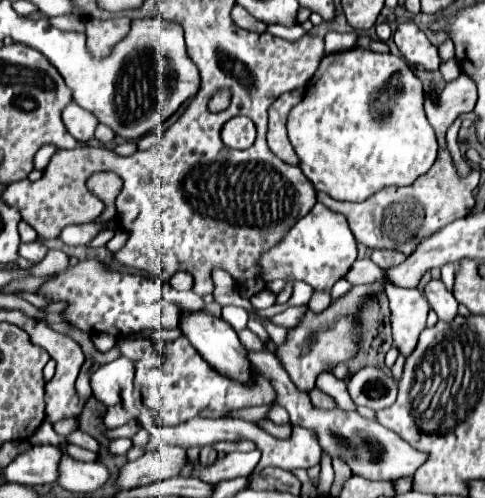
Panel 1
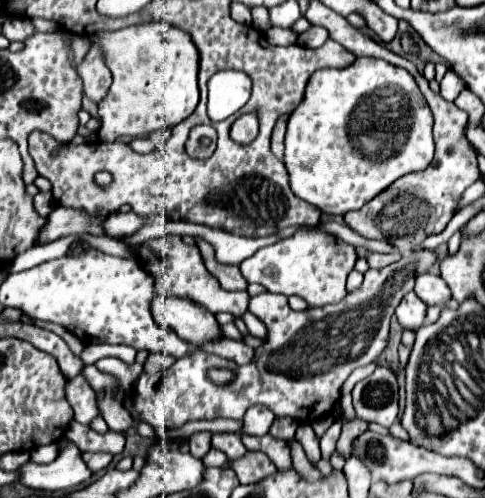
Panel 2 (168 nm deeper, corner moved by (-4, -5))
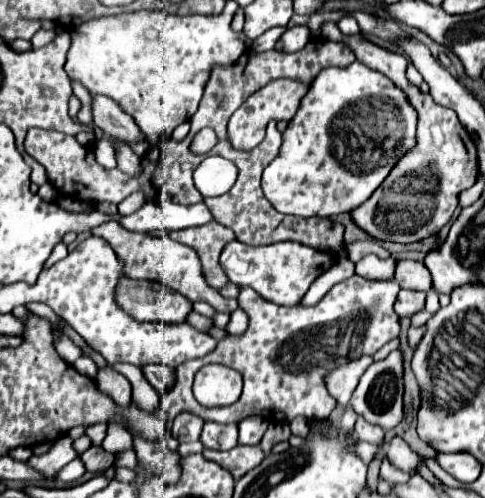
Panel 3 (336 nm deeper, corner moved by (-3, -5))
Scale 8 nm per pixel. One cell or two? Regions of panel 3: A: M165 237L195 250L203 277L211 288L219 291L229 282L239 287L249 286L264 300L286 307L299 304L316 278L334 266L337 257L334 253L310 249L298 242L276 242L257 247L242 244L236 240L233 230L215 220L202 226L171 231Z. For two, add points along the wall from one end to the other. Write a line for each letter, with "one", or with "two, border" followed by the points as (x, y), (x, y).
A: two, border (235, 240), (232, 239), (222, 248), (218, 260), (224, 276), (229, 281)

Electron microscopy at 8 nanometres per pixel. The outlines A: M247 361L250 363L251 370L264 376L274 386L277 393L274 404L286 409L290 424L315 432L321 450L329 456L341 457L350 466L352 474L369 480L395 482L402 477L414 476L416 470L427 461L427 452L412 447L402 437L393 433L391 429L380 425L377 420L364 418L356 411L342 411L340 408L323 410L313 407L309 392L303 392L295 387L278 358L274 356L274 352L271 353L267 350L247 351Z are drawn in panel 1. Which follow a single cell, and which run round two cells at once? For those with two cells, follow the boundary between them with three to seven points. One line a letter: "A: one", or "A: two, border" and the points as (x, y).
A: one

